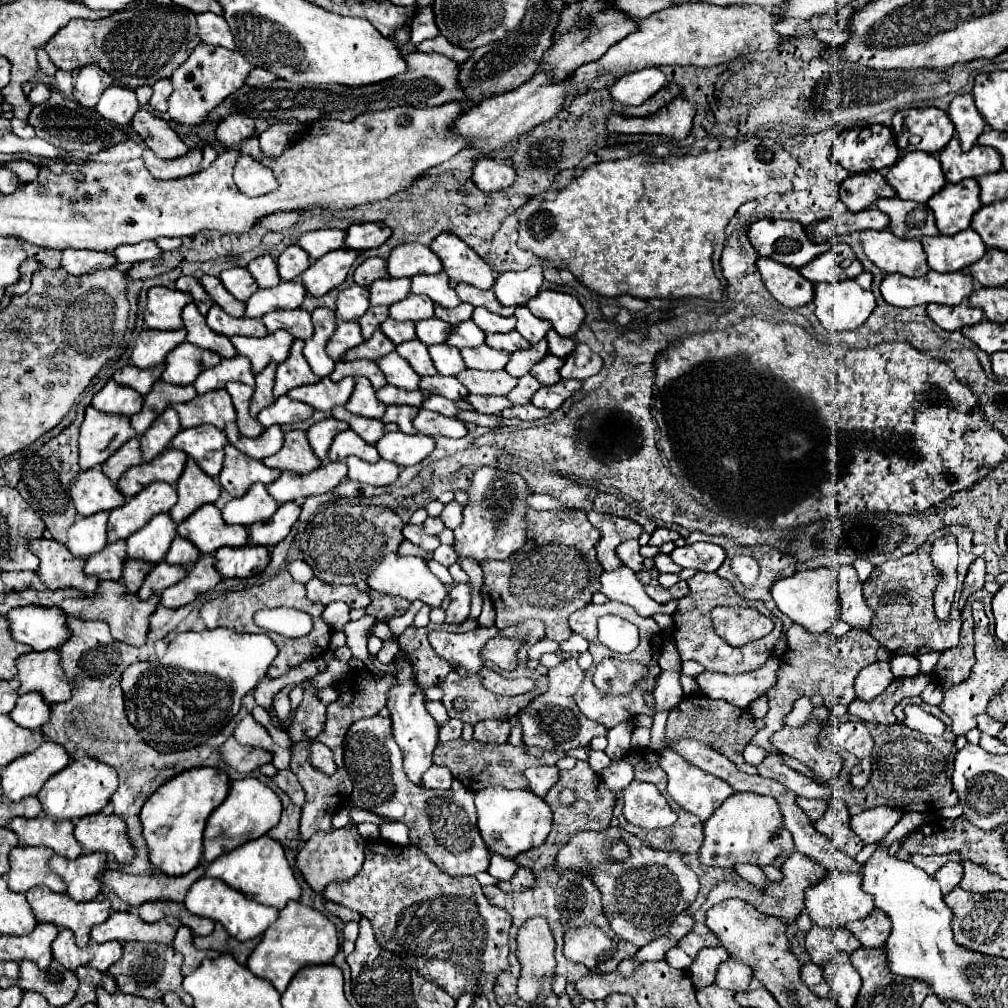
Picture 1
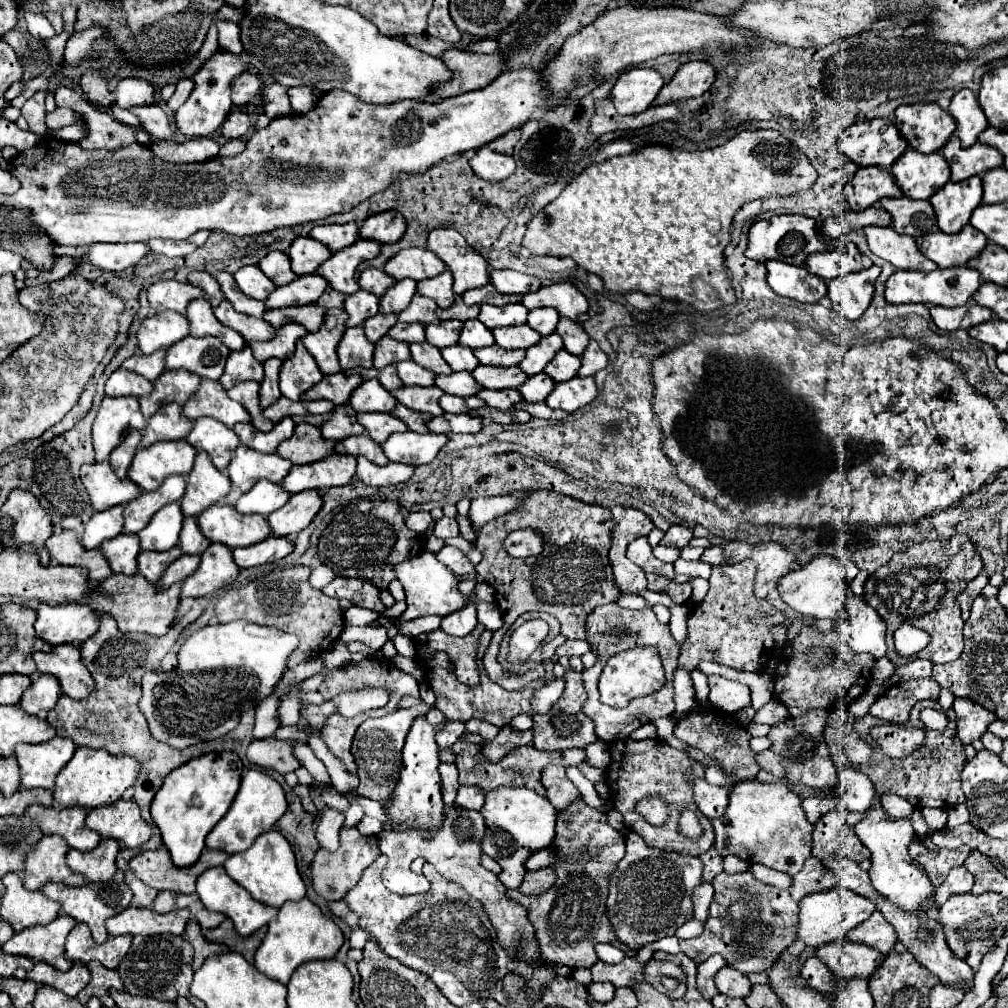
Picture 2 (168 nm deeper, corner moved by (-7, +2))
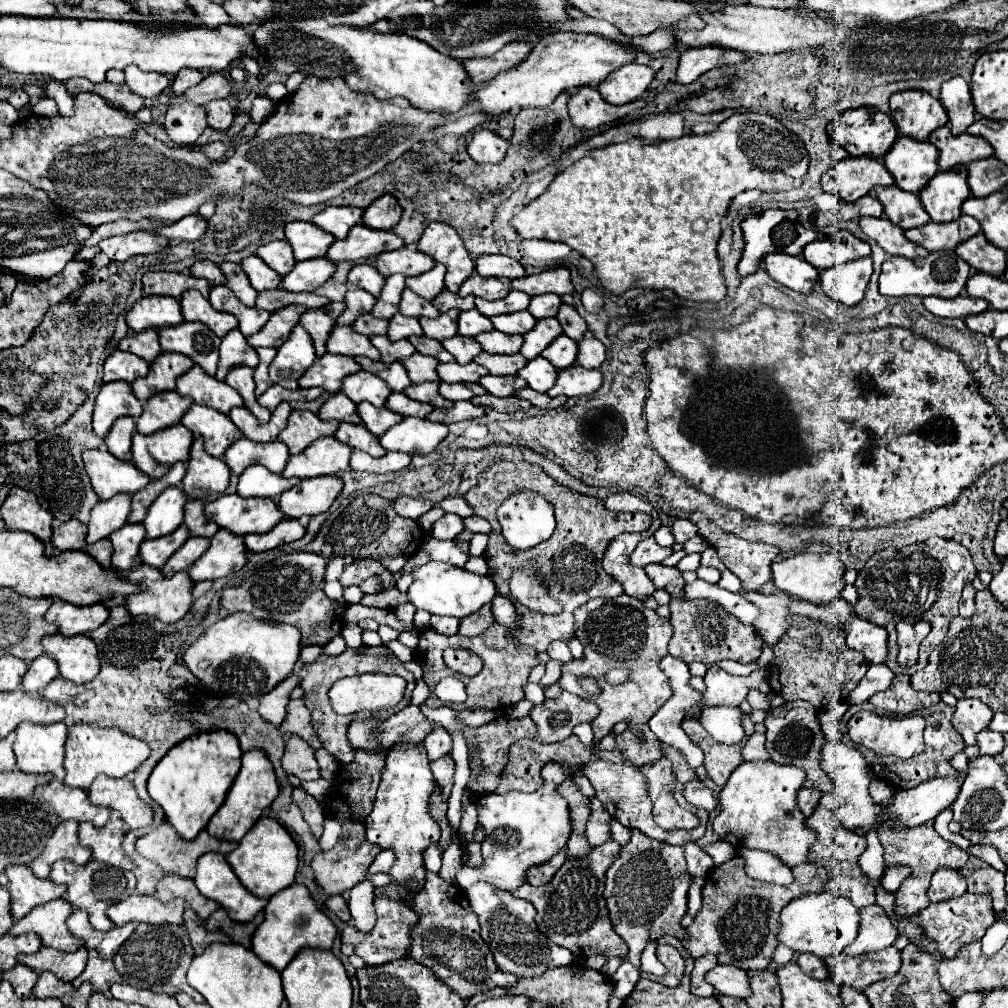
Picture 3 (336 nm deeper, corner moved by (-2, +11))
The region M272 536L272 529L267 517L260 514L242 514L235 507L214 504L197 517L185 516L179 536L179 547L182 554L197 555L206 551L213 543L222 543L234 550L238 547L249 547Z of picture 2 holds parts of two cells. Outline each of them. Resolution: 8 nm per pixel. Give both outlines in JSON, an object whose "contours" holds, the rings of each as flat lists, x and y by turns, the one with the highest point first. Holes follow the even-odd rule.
{"contours":[[[214,504,197,516,202,534,213,543,222,543,234,550,249,547,272,536,267,517,242,514,235,507]],[[185,516,183,527,179,536,179,547,182,554,197,555,206,551,211,541,202,534,197,517]]]}

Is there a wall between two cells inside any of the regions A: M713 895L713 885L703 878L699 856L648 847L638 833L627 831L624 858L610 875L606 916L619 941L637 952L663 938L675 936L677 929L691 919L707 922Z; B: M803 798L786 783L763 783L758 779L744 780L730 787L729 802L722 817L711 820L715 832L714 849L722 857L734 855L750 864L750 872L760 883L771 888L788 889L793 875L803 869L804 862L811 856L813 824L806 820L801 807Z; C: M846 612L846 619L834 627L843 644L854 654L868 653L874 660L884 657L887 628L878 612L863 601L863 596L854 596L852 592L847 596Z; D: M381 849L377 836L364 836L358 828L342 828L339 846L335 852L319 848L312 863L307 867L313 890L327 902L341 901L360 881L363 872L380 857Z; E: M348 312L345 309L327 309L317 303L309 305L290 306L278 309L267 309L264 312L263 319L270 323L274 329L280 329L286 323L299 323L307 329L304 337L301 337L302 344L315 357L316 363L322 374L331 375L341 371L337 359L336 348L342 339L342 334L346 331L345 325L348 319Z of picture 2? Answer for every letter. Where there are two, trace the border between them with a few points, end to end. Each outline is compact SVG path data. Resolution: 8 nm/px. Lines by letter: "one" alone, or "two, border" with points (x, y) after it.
A: two, border (703, 880), (696, 884), (691, 892), (693, 918)
B: two, border (750, 864), (761, 863), (792, 876)
C: one
D: one
E: two, border (326, 310), (319, 327), (314, 331), (307, 332)

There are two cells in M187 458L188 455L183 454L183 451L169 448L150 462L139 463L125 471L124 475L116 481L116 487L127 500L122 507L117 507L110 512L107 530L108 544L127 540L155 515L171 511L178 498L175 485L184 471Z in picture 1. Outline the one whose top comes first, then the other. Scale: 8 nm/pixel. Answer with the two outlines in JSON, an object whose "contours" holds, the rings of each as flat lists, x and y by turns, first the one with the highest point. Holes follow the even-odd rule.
{"contours":[[[169,448,150,462,142,462,127,469,116,481,116,487,125,498,130,499,154,482,176,485,184,471,187,458,188,455,183,454,183,451]],[[154,482,143,488,135,497,127,499,122,507,110,512,108,518,108,544,127,540,143,528,155,515,167,513,177,503,176,486]]]}

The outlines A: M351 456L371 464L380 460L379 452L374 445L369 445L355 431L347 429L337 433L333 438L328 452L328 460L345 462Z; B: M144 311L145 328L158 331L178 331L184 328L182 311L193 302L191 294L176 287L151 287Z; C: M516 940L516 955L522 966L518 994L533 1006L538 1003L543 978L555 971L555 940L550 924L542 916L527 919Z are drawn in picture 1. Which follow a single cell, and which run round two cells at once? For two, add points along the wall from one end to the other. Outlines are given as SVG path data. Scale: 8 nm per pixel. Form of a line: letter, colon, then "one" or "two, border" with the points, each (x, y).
A: one
B: one
C: one

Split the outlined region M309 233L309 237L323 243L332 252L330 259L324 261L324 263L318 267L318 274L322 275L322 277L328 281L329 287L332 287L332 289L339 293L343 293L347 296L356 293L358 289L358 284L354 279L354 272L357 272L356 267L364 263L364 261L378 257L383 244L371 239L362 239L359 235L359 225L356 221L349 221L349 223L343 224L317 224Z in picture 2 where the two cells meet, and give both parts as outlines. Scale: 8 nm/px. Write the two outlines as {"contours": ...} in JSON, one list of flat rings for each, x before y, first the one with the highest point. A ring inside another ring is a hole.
{"contours":[[[356,221,343,224,317,224,309,233,309,237,326,245,332,253,350,247,361,238]],[[360,238,350,247,332,253,330,259,318,267,317,272,328,281,332,289,347,296,353,295,358,289,354,279,356,267,364,261,378,257,381,247,383,244,378,241]]]}

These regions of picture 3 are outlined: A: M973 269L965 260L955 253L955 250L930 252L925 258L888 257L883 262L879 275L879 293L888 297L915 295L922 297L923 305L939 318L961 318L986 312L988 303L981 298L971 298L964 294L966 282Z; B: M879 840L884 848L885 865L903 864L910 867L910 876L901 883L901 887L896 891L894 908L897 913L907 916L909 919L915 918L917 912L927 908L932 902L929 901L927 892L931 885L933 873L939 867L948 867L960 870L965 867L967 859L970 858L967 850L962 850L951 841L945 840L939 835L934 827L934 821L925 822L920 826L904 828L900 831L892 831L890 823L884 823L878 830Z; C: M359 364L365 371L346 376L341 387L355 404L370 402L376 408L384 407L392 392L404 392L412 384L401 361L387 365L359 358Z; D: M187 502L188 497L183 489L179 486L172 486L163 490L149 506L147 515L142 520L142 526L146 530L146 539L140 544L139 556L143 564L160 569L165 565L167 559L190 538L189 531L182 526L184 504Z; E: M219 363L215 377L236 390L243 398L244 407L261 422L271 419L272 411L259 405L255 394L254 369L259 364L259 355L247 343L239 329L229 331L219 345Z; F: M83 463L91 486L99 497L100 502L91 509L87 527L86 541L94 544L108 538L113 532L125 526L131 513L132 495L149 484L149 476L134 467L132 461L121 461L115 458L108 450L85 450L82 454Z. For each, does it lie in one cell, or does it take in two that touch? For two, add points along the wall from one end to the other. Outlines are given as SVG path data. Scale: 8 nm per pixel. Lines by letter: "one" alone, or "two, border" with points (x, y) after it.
A: two, border (963, 293), (952, 298), (941, 298), (935, 295), (922, 297)
B: one
C: two, border (365, 371), (368, 370), (377, 375), (392, 391)
D: two, border (181, 525), (171, 533), (146, 539)
E: two, border (253, 369), (244, 365), (235, 367), (224, 380)
F: two, border (131, 495), (128, 493), (117, 493), (100, 500)

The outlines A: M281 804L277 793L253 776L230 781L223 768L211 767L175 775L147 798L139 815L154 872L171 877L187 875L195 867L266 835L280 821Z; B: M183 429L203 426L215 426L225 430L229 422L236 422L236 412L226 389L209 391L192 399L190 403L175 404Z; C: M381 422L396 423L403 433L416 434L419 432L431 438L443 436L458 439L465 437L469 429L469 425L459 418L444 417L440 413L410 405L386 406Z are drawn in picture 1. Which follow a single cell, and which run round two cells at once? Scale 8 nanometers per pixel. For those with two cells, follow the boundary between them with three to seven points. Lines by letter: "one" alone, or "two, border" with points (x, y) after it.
A: two, border (231, 781), (224, 799), (210, 813), (206, 820), (202, 840), (203, 862)
B: one
C: two, border (419, 408), (412, 420), (412, 425), (417, 432)

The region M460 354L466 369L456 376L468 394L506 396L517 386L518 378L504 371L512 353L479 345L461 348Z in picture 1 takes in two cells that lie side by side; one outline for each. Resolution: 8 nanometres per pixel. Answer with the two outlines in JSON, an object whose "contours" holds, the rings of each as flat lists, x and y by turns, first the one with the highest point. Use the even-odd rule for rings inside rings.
{"contours":[[[488,345,473,348,461,348,461,358,466,368,480,371,499,372,504,370,512,353,498,349,491,349]],[[466,368,456,376,468,394,483,396,506,396,518,383,518,378,511,377,504,370,492,372]]]}

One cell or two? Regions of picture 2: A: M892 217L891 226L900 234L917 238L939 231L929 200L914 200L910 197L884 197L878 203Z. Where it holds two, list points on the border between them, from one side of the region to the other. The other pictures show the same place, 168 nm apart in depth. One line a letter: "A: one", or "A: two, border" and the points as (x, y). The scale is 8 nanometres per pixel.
A: one

